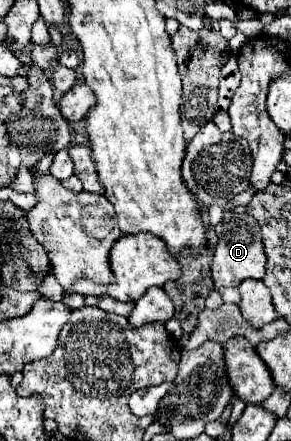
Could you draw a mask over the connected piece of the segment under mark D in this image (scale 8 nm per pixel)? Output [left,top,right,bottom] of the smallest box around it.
[212,211,266,303]

